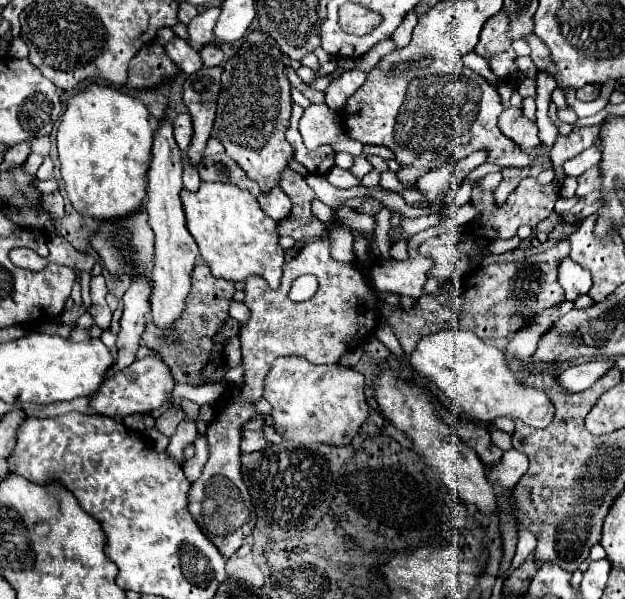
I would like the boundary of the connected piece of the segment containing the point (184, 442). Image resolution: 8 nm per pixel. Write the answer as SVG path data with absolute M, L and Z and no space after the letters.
M185 418L185 420L177 426L177 432L171 436L171 442L169 442L169 446L167 446L167 452L169 452L171 456L175 456L175 460L179 460L179 464L183 464L183 462L185 462L185 458L183 458L183 448L189 446L189 444L195 440L195 436L197 436L197 426L193 424L193 420Z

